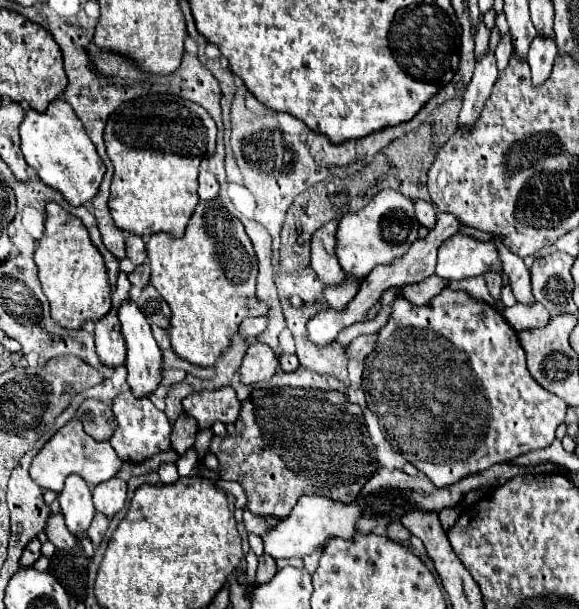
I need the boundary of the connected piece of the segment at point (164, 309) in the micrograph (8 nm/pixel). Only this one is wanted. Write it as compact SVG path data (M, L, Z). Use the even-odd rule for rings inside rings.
M146 286L140 294L140 298L136 300L140 312L156 326L168 330L170 328L170 308L166 304L166 300L158 294L158 290L154 286Z

